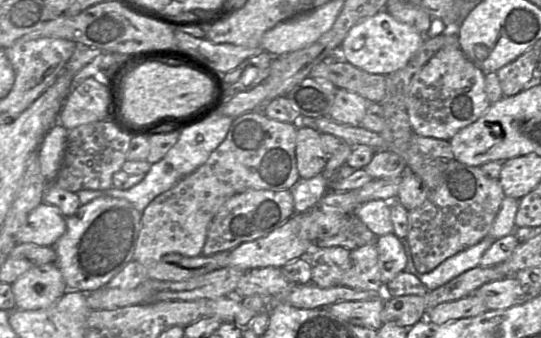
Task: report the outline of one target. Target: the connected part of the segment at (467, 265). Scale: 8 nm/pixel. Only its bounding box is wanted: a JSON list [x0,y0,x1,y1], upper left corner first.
[400,236,495,291]

